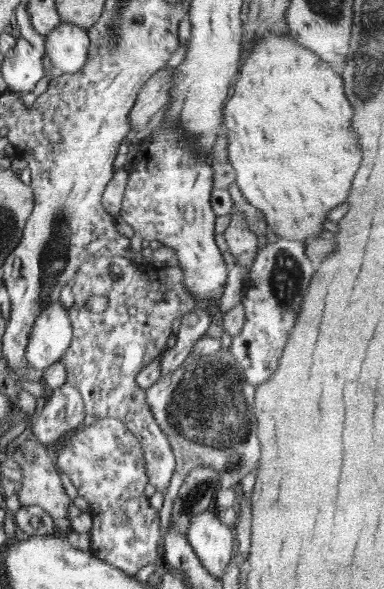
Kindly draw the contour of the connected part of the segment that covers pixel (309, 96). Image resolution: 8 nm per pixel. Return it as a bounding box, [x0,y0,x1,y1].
[225,30,361,244]

